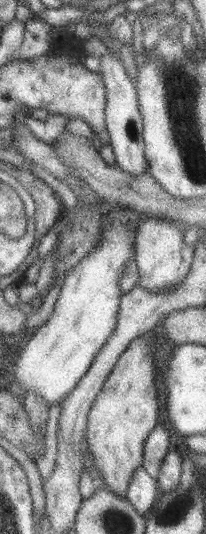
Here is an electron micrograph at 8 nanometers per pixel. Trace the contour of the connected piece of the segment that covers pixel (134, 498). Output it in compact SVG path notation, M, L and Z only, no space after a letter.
M143 469L135 470L124 499L142 516L156 504L157 481Z

